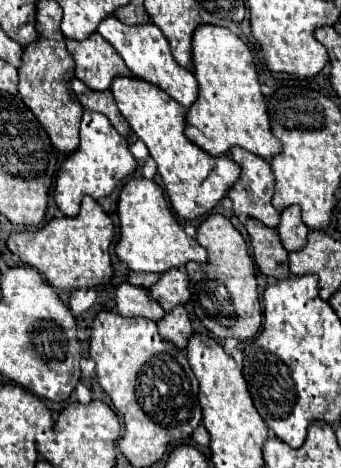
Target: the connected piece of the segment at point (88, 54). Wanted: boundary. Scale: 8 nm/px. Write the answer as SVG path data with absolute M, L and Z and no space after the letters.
M93 33L85 41L69 39L67 49L77 63L77 79L81 79L89 89L107 91L117 75L133 77L113 45L107 43L99 33Z

